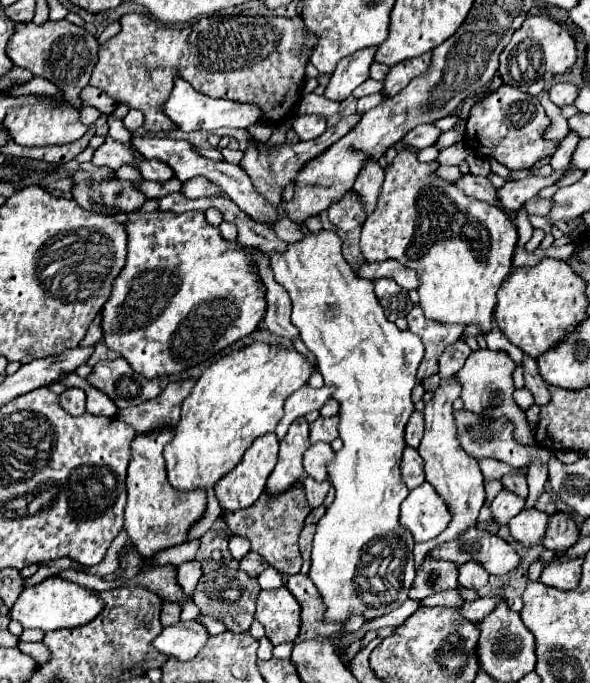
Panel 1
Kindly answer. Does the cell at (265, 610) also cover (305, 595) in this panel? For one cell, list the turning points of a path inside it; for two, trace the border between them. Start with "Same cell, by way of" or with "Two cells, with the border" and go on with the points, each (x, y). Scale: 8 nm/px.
Two cells, with the border (284, 586), (288, 588), (288, 591), (292, 593), (292, 595), (296, 598), (296, 601), (298, 601), (301, 607), (301, 625), (300, 632), (297, 638)

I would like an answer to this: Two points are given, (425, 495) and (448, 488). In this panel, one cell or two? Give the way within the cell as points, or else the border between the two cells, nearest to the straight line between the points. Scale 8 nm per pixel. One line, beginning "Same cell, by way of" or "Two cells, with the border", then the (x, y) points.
Two cells, with the border (415, 543), (418, 544), (434, 539), (434, 537), (443, 533), (448, 528), (450, 521), (452, 521), (452, 512), (448, 504), (428, 482), (425, 482)

